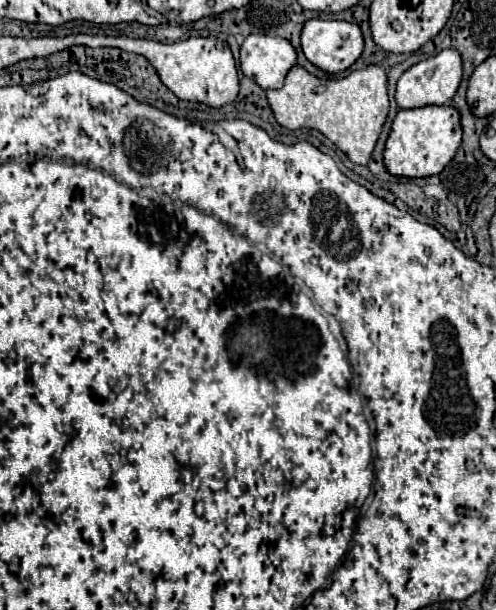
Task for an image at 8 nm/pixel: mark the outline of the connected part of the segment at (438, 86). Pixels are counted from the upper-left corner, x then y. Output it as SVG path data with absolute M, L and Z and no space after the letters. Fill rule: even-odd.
M444 49L436 57L420 61L402 73L396 85L398 109L416 109L422 105L450 105L462 79L462 61L456 49Z

